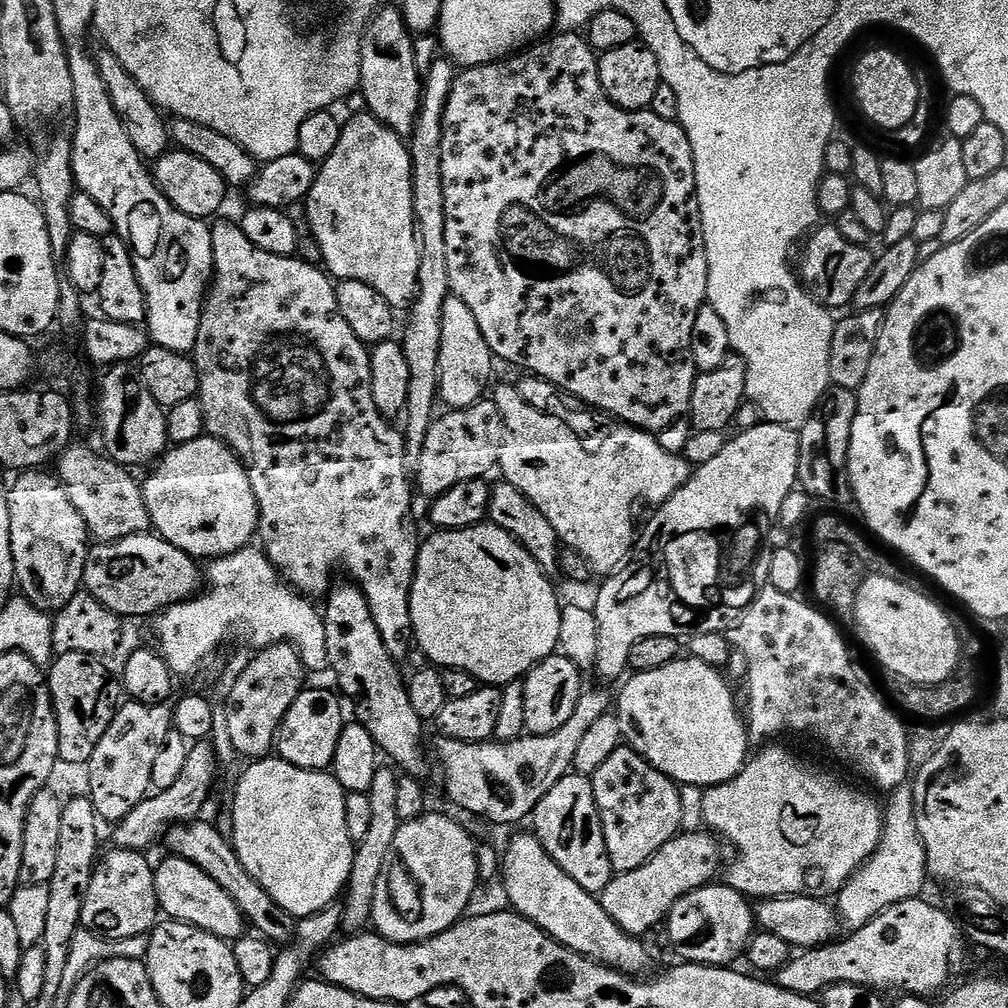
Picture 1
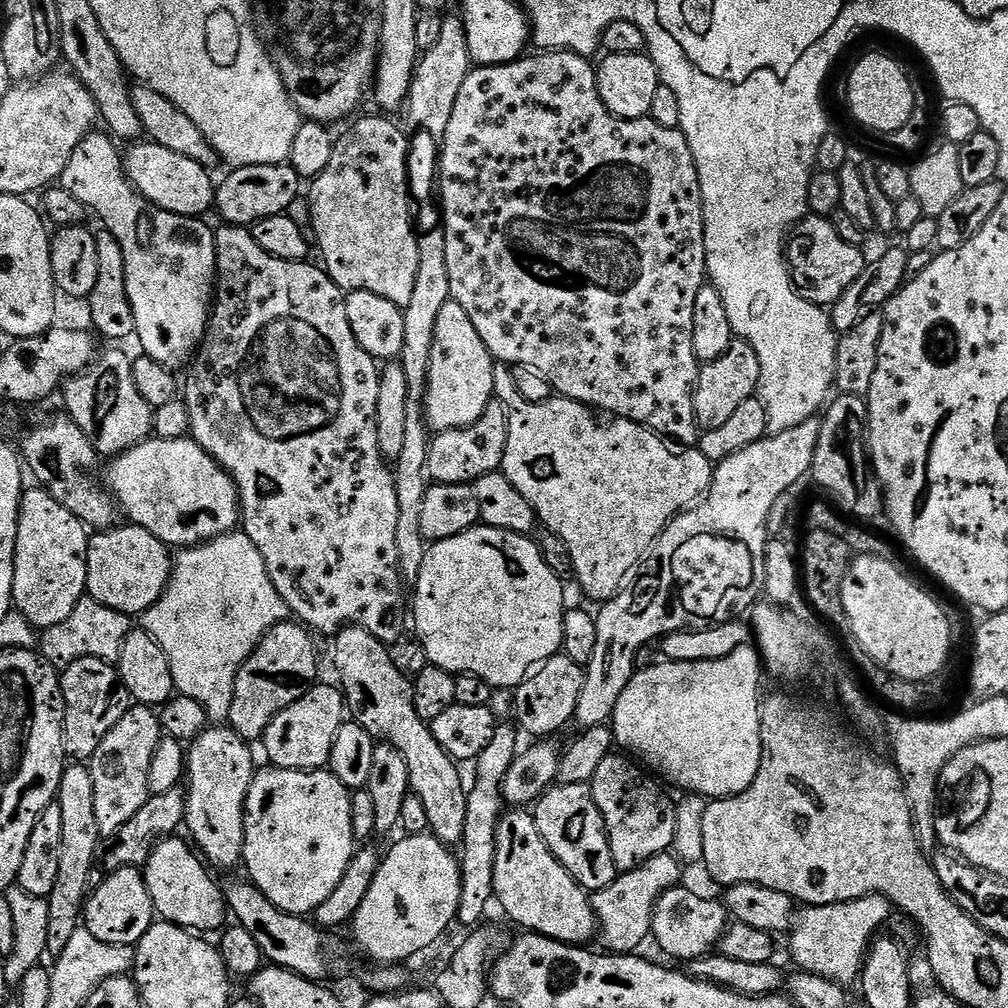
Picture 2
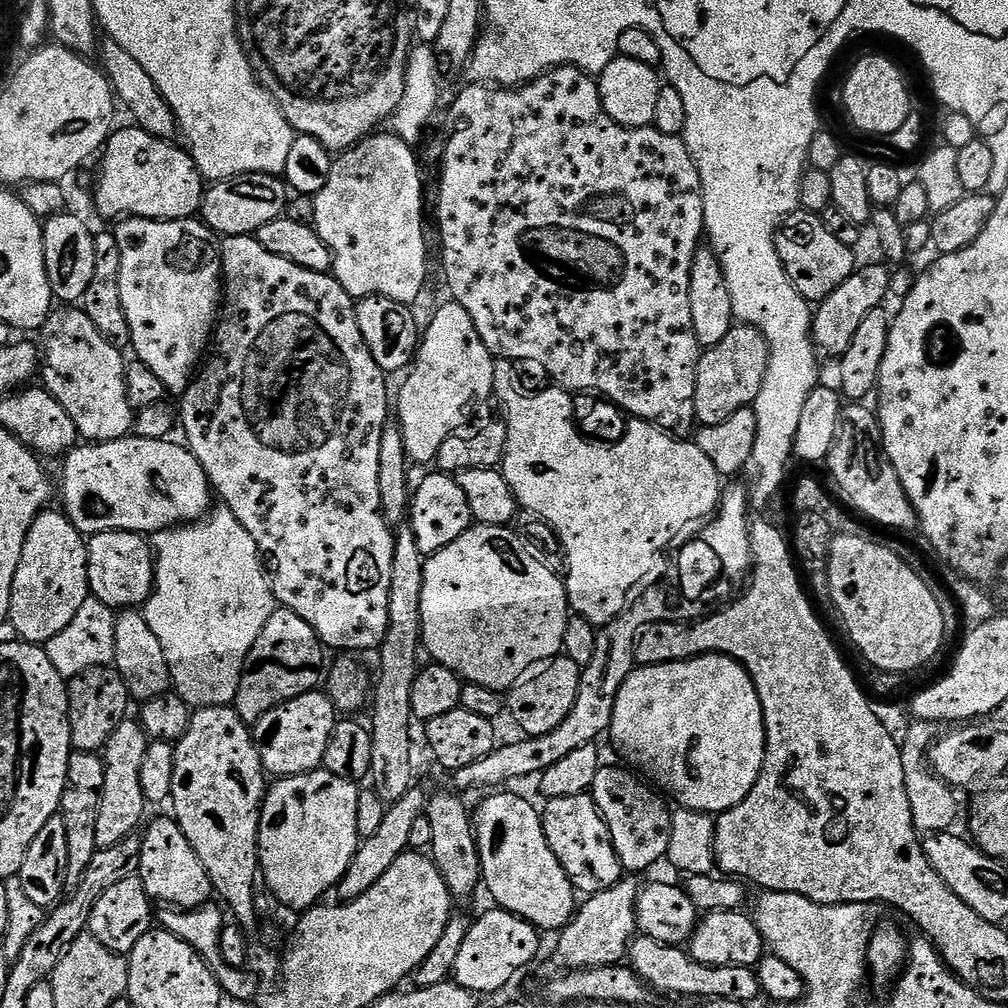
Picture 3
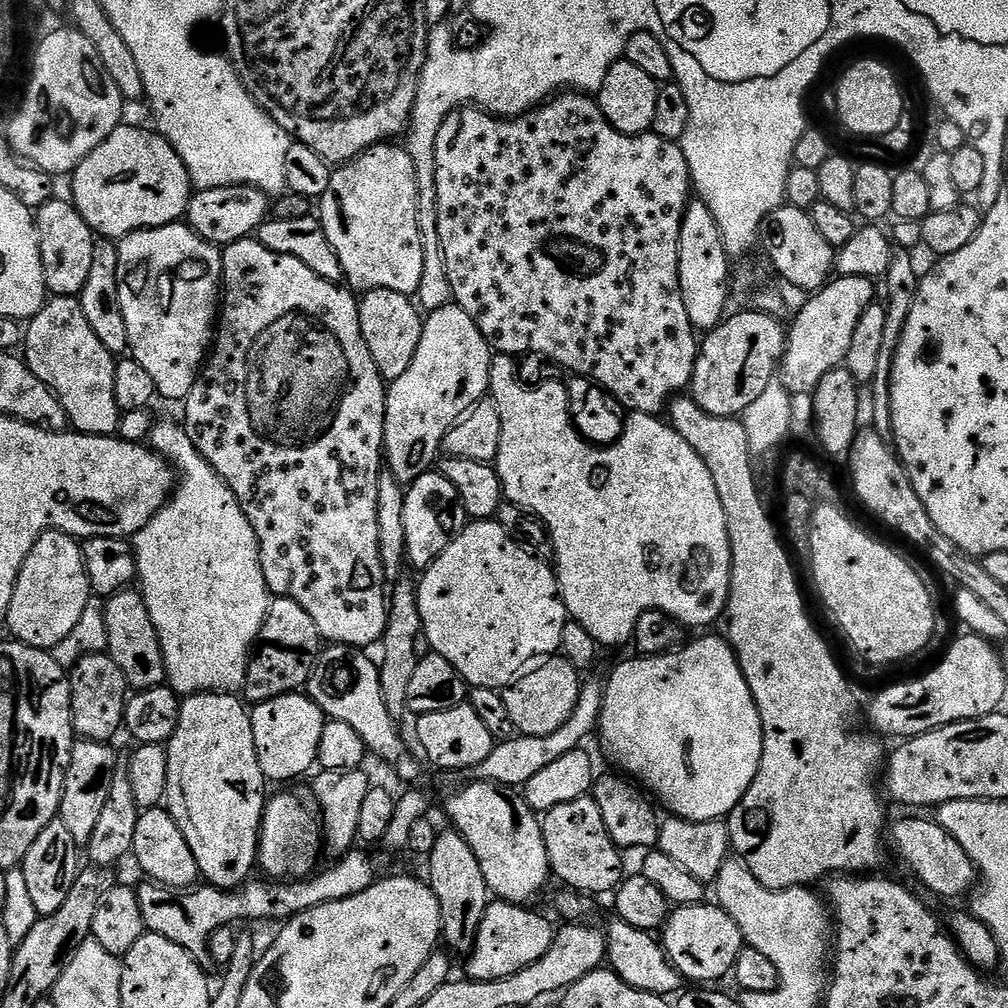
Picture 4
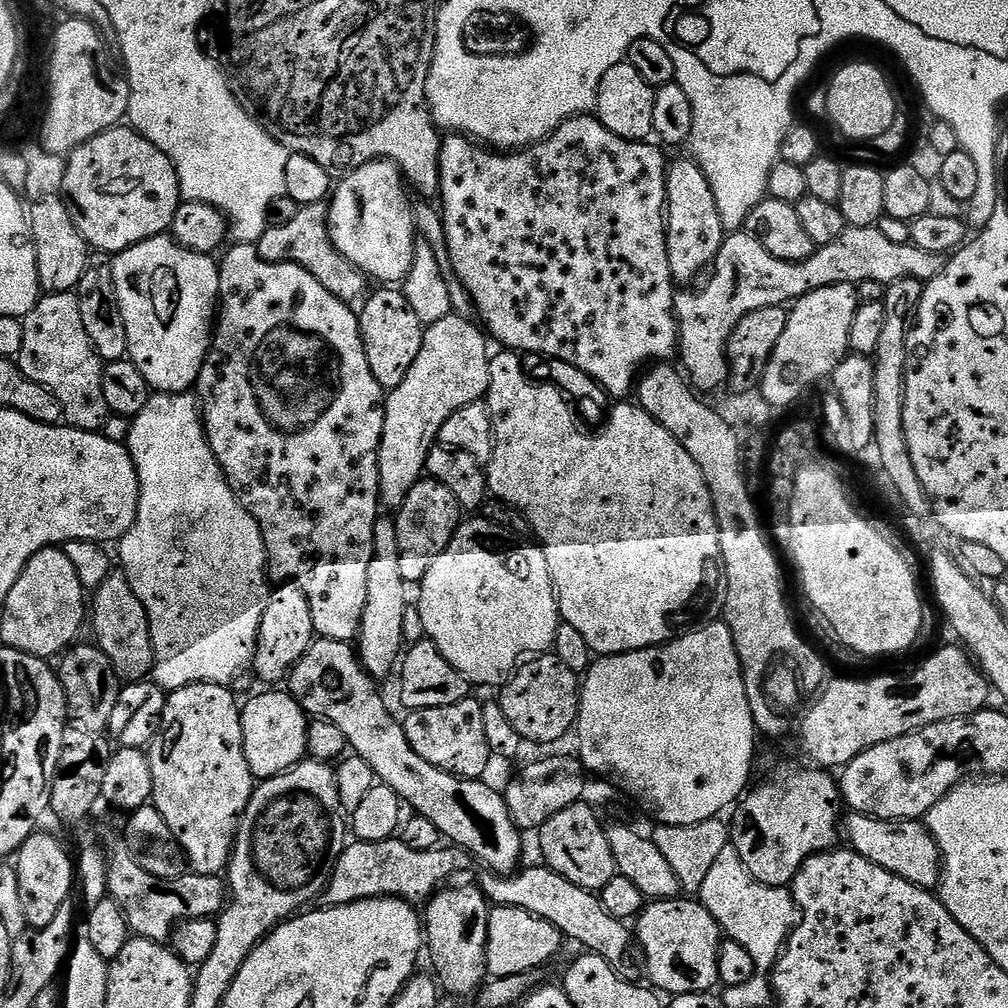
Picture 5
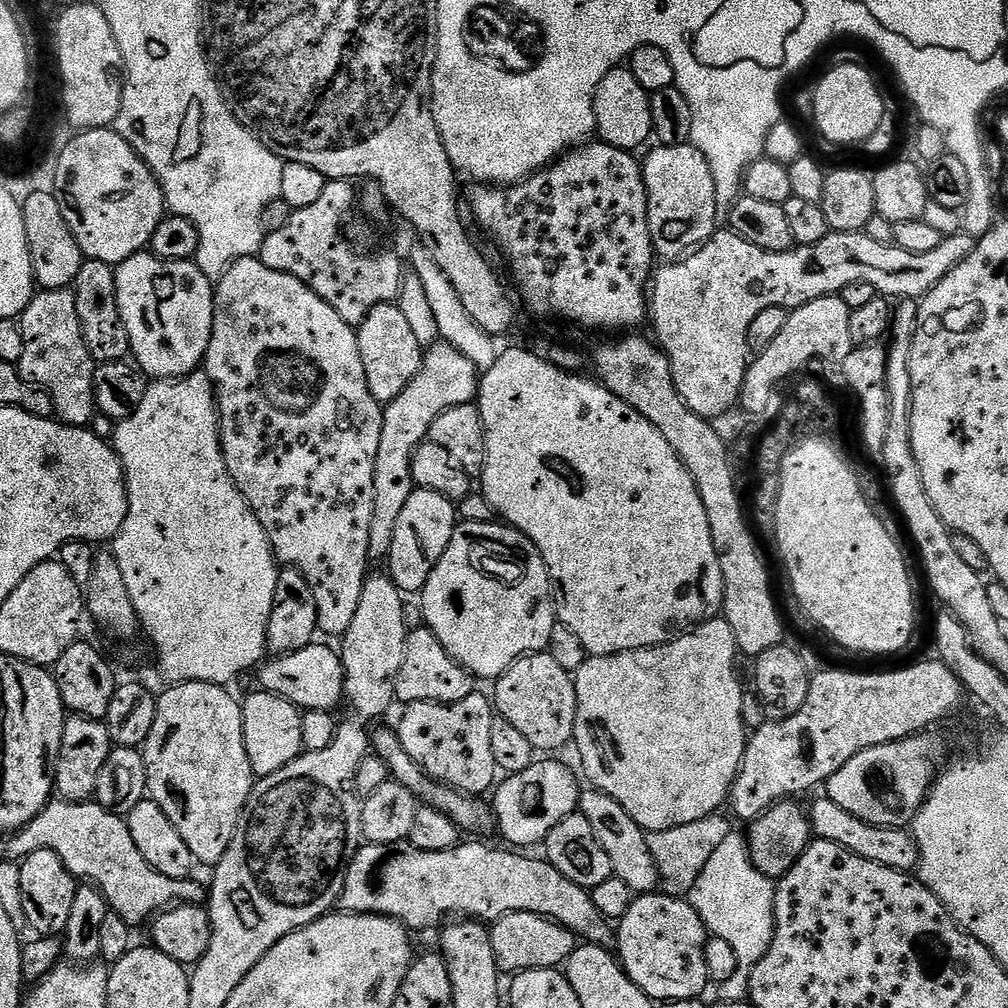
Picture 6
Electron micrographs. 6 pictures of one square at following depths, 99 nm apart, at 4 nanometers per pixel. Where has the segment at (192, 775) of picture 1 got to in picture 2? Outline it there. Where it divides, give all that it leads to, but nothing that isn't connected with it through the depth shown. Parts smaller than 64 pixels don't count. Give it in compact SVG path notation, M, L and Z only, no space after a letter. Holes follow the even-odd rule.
M178 786L166 794L157 796L149 795L144 806L138 810L138 814L126 822L124 826L113 836L107 837L101 843L98 853L98 864L105 873L117 872L123 868L143 869L144 864L150 858L150 854L156 849L157 844L165 838L172 838L181 831L188 815L188 797L185 789Z

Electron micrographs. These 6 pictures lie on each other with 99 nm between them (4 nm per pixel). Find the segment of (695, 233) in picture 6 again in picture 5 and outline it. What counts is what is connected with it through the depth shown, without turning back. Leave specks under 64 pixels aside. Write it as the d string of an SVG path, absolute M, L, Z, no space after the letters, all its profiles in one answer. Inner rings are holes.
M673 159L669 163L666 198L668 199L666 246L670 258L670 274L677 285L688 286L704 267L705 271L716 263L716 255L718 250L722 250L726 233L722 226L722 218L718 214L718 202L714 202L714 190L710 190L710 182L706 182L706 174L695 160Z

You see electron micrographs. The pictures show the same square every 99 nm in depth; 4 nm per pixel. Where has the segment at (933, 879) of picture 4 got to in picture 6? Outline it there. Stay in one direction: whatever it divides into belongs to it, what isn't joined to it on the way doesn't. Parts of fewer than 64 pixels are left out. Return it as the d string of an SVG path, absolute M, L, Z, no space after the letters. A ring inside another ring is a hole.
M830 799L816 800L807 809L808 821L812 824L812 831L819 839L829 840L870 862L878 862L882 866L890 866L899 872L911 873L917 867L920 851L912 838L911 831L903 828L879 828L873 824L862 822L862 818L854 818L847 810L842 810Z

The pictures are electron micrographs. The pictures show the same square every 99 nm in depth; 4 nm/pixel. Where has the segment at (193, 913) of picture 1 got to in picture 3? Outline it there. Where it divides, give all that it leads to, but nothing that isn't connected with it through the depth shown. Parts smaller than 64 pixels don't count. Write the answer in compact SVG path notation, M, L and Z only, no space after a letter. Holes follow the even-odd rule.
M171 815L160 816L148 829L143 829L140 841L140 870L139 878L142 886L146 886L146 894L154 902L174 908L200 908L213 899L214 891L211 884L210 874L205 866L202 866L202 859L194 852L194 847L182 834L178 822Z

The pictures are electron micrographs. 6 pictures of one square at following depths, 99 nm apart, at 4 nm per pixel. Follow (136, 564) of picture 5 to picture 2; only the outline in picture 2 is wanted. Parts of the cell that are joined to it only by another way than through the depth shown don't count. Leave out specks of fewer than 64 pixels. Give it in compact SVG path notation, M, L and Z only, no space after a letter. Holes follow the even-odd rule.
M233 530L205 544L183 549L175 557L167 590L158 602L154 602L154 606L140 613L138 623L143 631L156 639L158 646L162 646L170 662L176 692L186 698L194 698L194 702L202 702L202 710L206 710L209 723L220 726L227 723L230 702L234 702L236 671L248 661L261 638L275 624L285 623L289 616L286 602L282 602L278 590L274 590L274 582L266 570L266 562L258 546L250 542L244 531Z

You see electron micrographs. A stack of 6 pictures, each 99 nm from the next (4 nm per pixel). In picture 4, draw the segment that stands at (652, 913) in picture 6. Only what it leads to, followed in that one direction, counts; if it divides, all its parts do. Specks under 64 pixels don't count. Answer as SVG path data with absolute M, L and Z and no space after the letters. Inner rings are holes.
M701 902L677 907L663 926L662 943L668 961L678 969L685 981L693 980L696 983L693 985L696 986L708 986L711 985L708 984L711 980L720 980L727 972L729 975L736 967L738 954L746 946L742 930L738 930L738 922L734 922L734 918L730 918L730 914L726 914L726 910L715 902Z

